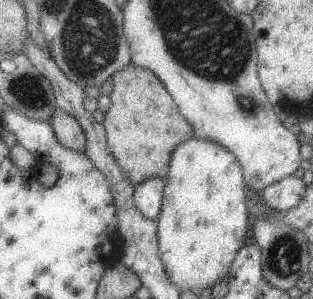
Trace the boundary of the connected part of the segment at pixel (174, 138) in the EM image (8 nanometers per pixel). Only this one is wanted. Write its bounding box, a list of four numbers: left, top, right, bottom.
[103,62,193,186]

